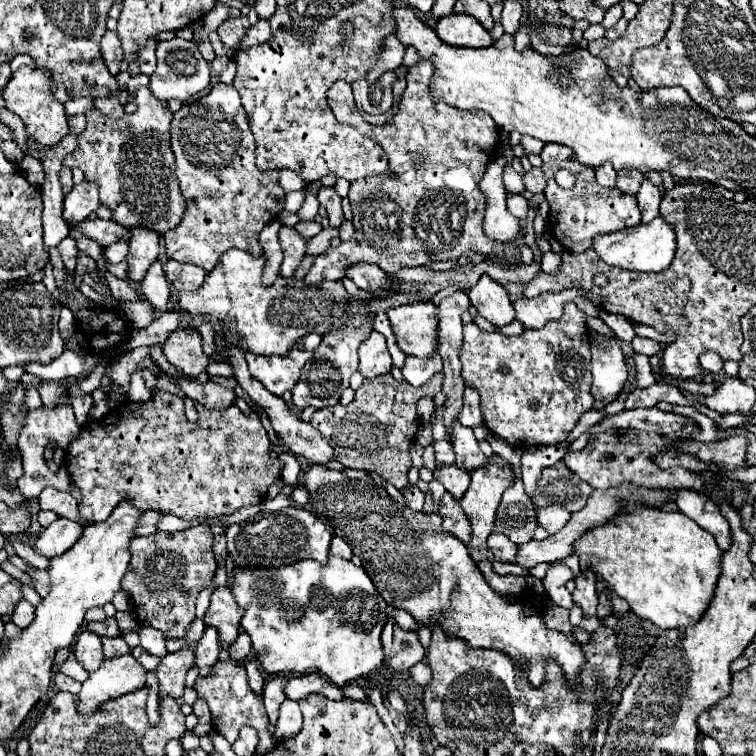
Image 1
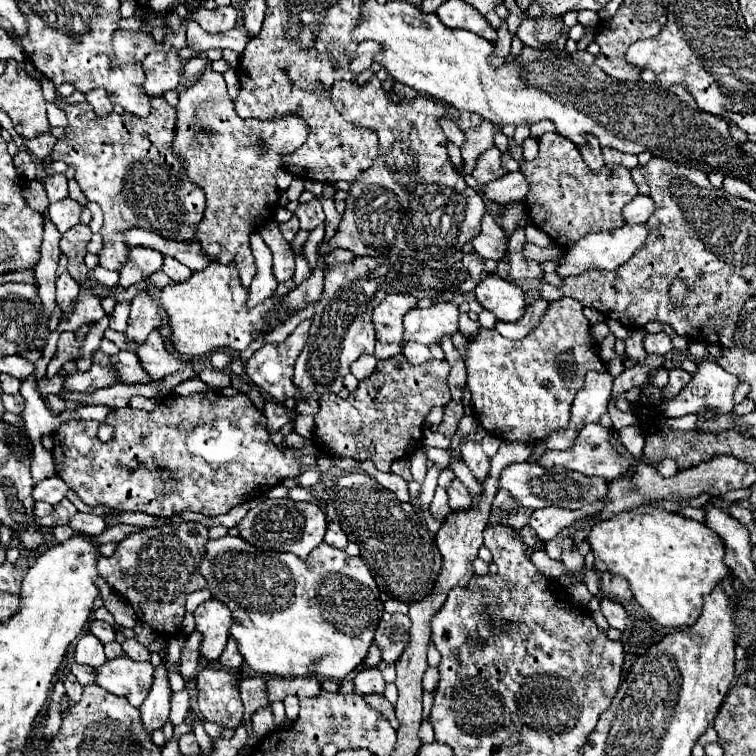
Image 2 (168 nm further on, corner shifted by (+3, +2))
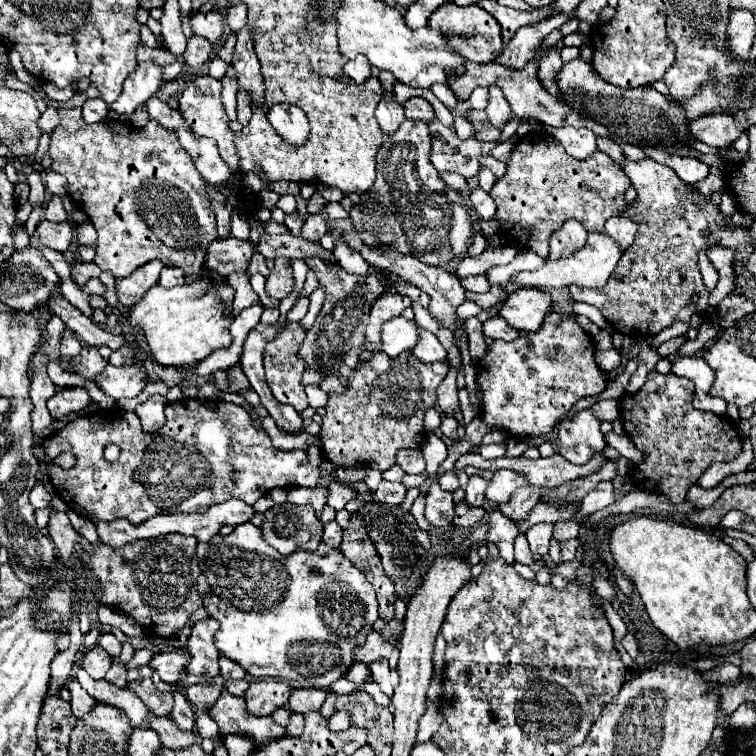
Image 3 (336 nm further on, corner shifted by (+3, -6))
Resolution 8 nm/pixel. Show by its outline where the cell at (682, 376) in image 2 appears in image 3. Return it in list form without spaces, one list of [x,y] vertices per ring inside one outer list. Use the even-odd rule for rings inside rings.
[[[653,370],[649,372],[645,386],[635,394],[627,394],[621,402],[623,428],[645,456],[645,462],[631,470],[631,480],[645,490],[665,494],[673,504],[683,502],[689,486],[693,486],[713,462],[729,462],[737,458],[743,444],[735,422],[727,416],[695,410],[691,404],[693,396],[693,380],[673,374],[663,376]]]

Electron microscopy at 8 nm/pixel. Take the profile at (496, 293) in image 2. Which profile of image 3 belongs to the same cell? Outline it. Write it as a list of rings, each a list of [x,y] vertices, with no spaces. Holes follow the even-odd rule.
[[[517,288],[501,304],[499,316],[507,320],[513,328],[523,332],[535,332],[545,312],[551,308],[551,296],[537,288]]]

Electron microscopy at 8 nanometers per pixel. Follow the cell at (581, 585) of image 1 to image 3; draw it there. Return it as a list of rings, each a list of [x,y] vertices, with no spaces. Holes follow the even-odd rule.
[[[573,520],[557,522],[557,524],[555,524],[555,532],[553,532],[553,536],[555,536],[555,540],[561,544],[561,542],[565,542],[565,540],[573,540],[573,538],[577,538],[579,528],[581,528],[581,526],[579,526],[577,522],[573,522]]]

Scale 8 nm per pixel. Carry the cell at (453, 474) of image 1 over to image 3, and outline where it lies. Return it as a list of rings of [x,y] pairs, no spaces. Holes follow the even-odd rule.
[[[465,500],[457,502],[455,504],[455,518],[453,518],[453,524],[455,526],[461,526],[461,528],[467,528],[467,526],[475,526],[483,520],[485,516],[485,510],[483,508],[475,508],[475,506],[469,506]]]

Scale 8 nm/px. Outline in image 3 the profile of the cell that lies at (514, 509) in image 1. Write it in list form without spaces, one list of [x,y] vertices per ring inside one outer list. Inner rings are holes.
[[[535,486],[521,488],[521,492],[517,492],[517,496],[513,496],[513,500],[509,500],[507,504],[499,504],[499,510],[509,520],[523,522],[523,520],[527,520],[533,506],[539,502],[539,494],[541,494],[541,488],[535,488]]]

